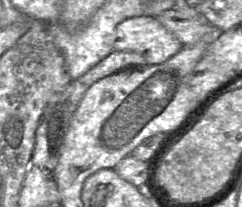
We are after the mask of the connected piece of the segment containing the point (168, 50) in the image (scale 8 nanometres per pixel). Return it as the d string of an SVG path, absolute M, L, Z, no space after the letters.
M139 16L125 19L116 27L114 51L132 51L142 55L147 65L161 64L177 54L183 44L153 16Z

